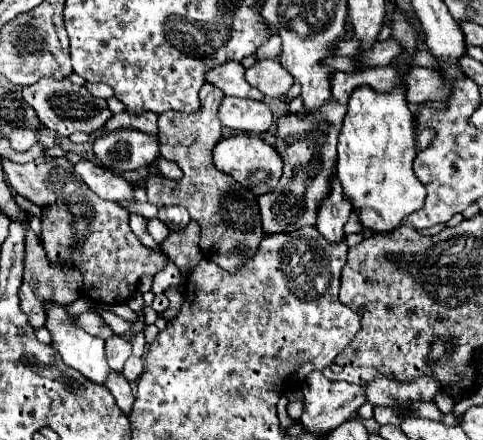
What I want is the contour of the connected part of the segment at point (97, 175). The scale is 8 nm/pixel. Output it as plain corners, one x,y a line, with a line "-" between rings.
81,160
75,164
75,172
103,200
133,200
131,184
123,176
113,176
113,172
99,168
99,164

